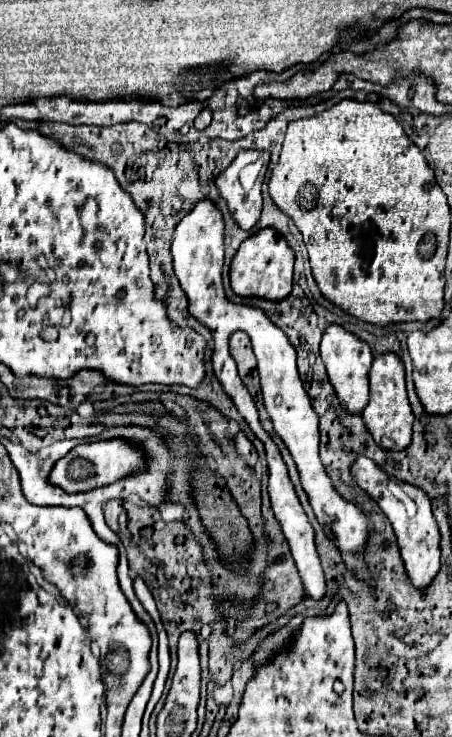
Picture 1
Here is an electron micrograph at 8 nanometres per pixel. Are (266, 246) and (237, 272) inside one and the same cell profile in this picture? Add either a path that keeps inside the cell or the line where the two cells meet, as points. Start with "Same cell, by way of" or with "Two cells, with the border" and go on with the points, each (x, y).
Same cell, by way of (266, 249)

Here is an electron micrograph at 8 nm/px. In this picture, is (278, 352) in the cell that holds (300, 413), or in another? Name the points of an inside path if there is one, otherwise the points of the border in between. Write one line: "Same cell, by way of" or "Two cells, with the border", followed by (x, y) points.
Same cell, by way of (288, 381)

